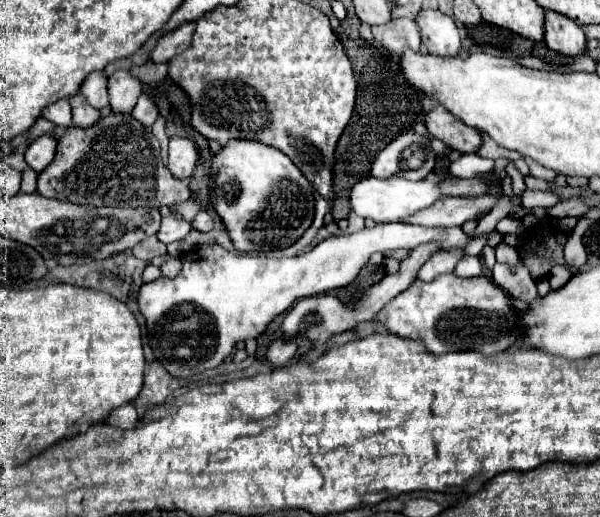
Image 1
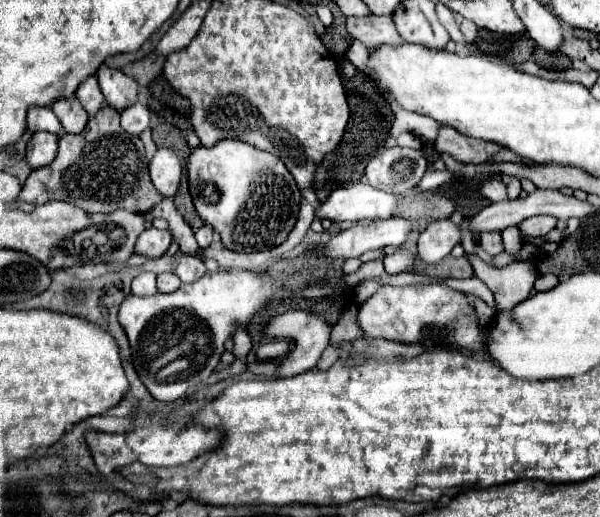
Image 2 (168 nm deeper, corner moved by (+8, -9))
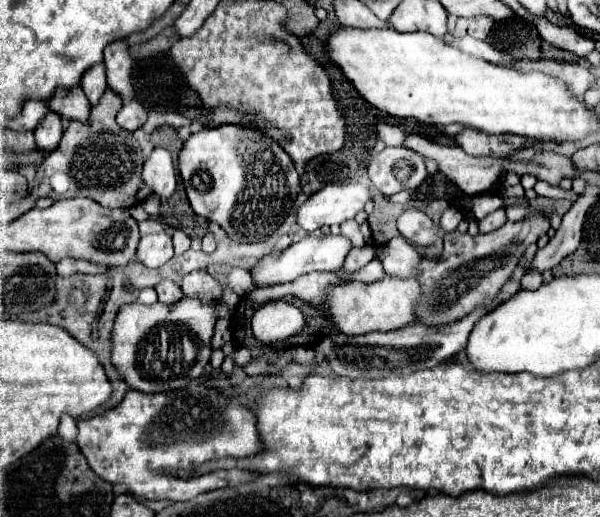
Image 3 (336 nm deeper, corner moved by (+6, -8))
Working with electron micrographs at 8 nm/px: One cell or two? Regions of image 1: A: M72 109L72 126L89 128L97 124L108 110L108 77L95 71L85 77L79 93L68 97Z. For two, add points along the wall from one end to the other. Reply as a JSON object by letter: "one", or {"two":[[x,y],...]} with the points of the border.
{"A":{"two":[[79,93],[91,104],[102,112]]}}

